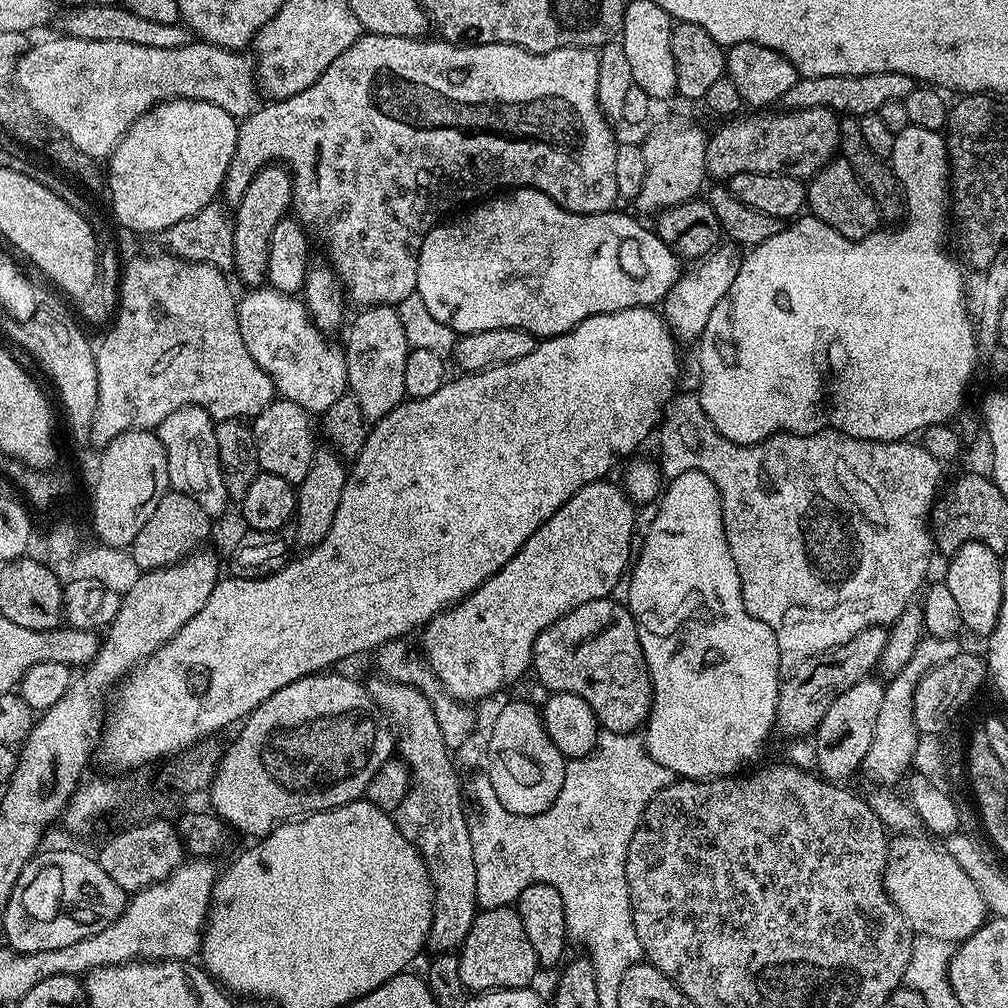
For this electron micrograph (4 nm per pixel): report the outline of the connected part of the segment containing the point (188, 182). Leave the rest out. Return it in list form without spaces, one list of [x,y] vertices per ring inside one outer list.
[[[165,100],[163,104],[158,104],[155,108],[151,108],[145,116],[138,117],[132,123],[128,133],[120,139],[118,146],[106,160],[106,192],[112,195],[112,212],[116,215],[117,222],[122,227],[129,228],[132,232],[156,232],[156,234],[163,234],[170,226],[174,226],[191,216],[196,216],[198,210],[202,210],[207,204],[213,203],[217,199],[218,193],[223,189],[226,170],[234,158],[234,146],[237,142],[237,117],[226,114],[226,110],[222,110],[220,104],[211,104],[201,100]]]

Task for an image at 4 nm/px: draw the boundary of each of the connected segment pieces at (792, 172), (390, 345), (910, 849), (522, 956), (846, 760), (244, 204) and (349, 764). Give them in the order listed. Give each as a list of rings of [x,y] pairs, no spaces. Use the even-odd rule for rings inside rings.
[[[811,108],[810,110],[794,110],[793,112],[787,110],[779,110],[780,112],[772,112],[776,110],[764,110],[759,114],[752,114],[756,116],[744,116],[745,114],[737,115],[735,118],[729,119],[716,133],[711,133],[708,136],[708,145],[706,146],[706,166],[708,167],[708,176],[711,179],[716,179],[716,182],[727,182],[732,179],[734,174],[742,174],[743,172],[761,172],[762,174],[770,174],[771,176],[794,176],[797,178],[811,178],[817,172],[828,164],[828,161],[837,155],[840,147],[840,122],[837,113],[830,108]]]
[[[379,304],[373,308],[366,308],[357,311],[357,316],[347,325],[348,337],[342,340],[346,366],[348,367],[348,386],[350,394],[362,406],[364,419],[369,422],[381,420],[390,410],[394,410],[403,404],[406,397],[404,395],[404,383],[406,377],[403,372],[406,371],[406,358],[409,354],[405,331],[402,330],[402,322],[399,321],[399,314],[395,307]]]
[[[900,834],[889,843],[888,861],[886,862],[886,870],[884,871],[884,889],[888,891],[888,896],[894,902],[896,909],[904,915],[904,920],[908,923],[908,927],[912,929],[913,933],[949,942],[969,940],[969,938],[986,923],[986,917],[989,915],[986,902],[982,898],[982,894],[978,894],[978,886],[974,886],[974,882],[970,882],[970,877],[966,875],[966,870],[962,870],[962,866],[958,866],[958,862],[954,862],[952,855],[943,847],[935,848],[935,846],[931,844],[931,842],[933,843],[931,839],[928,839],[928,841],[920,835],[921,834]]]
[[[512,906],[477,911],[458,955],[462,982],[472,994],[529,987],[538,971],[534,946],[530,946],[530,938],[526,938],[526,926],[522,926],[519,911]]]
[[[869,678],[850,686],[846,694],[838,694],[838,698],[834,698],[830,710],[826,710],[826,718],[822,718],[814,733],[814,768],[823,779],[844,782],[847,776],[861,771],[866,750],[870,750],[870,742],[874,742],[874,722],[878,722],[878,706],[882,706],[883,693],[884,684],[876,678]]]
[[[269,164],[246,186],[240,203],[234,208],[232,225],[232,262],[234,272],[240,275],[244,286],[260,286],[265,283],[268,274],[268,255],[270,254],[270,234],[274,226],[285,219],[292,206],[292,174],[278,164]]]
[[[317,674],[315,676],[303,676],[301,680],[290,682],[282,686],[266,702],[262,702],[255,710],[239,725],[240,733],[236,741],[221,755],[220,763],[216,766],[216,774],[212,777],[210,793],[212,792],[211,811],[215,812],[225,824],[231,826],[237,833],[245,832],[251,838],[259,838],[268,835],[273,828],[279,824],[297,818],[303,818],[314,812],[324,812],[328,808],[337,808],[348,804],[351,800],[359,800],[368,791],[368,784],[387,760],[393,759],[398,748],[398,737],[390,727],[389,721],[385,719],[376,703],[372,700],[371,694],[363,683],[351,680],[348,676],[328,676],[332,674]]]

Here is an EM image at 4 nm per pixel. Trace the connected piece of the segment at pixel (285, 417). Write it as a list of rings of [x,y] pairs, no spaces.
[[[283,398],[273,399],[266,410],[262,410],[251,421],[250,427],[254,446],[258,454],[261,472],[278,474],[294,486],[300,485],[312,465],[314,443],[312,444],[312,424],[309,413],[302,406]]]

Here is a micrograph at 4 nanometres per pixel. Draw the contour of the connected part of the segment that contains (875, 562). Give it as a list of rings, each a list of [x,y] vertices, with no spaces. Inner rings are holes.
[[[673,395],[672,399],[668,401],[658,425],[658,436],[660,432],[658,467],[661,473],[668,478],[683,472],[705,472],[710,478],[710,482],[714,482],[722,502],[726,542],[730,546],[730,554],[734,558],[734,566],[738,570],[744,608],[758,622],[762,622],[766,626],[770,626],[770,630],[774,630],[774,638],[785,657],[817,656],[820,652],[828,652],[831,648],[836,648],[839,644],[852,640],[854,634],[858,634],[862,630],[891,625],[917,599],[918,593],[926,584],[924,575],[928,572],[928,563],[931,562],[932,556],[934,557],[934,545],[928,521],[930,516],[930,496],[928,500],[930,461],[924,447],[919,443],[903,440],[859,440],[853,436],[831,430],[815,432],[809,436],[793,436],[790,432],[779,432],[778,435],[766,438],[757,444],[735,444],[727,440],[714,427],[710,418],[706,418],[700,405],[699,395],[680,395]]]

